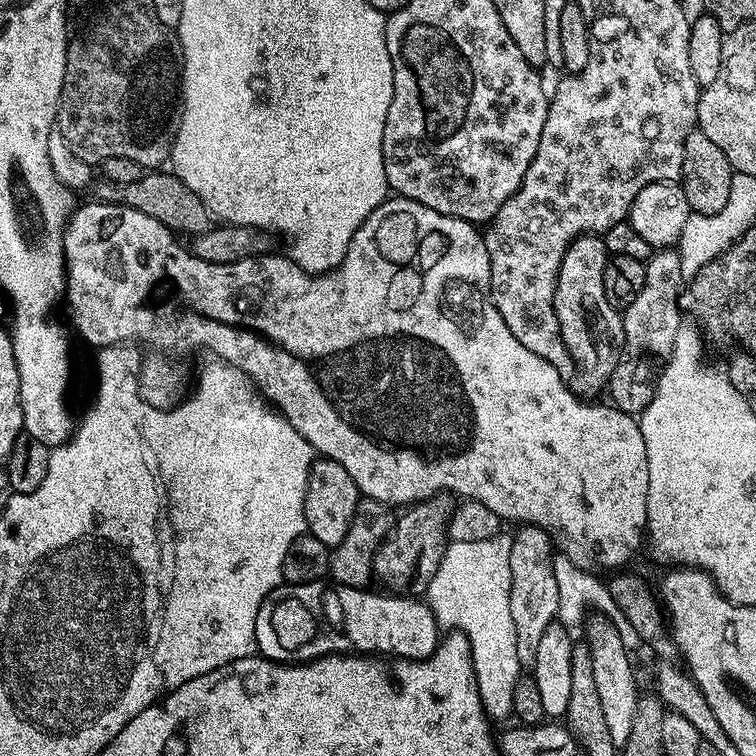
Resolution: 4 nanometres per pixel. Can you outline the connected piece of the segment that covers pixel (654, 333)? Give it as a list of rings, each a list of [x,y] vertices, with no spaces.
[[[662,248],[653,251],[648,257],[644,269],[646,270],[646,282],[642,290],[638,290],[638,298],[630,302],[628,308],[623,309],[622,319],[624,322],[624,347],[623,355],[614,366],[612,377],[607,382],[606,392],[612,395],[611,403],[621,408],[623,412],[639,414],[650,406],[650,402],[656,393],[656,381],[674,350],[674,338],[678,338],[678,330],[682,323],[680,317],[680,296],[682,300],[682,289],[686,284],[686,274],[682,270],[679,251],[672,248]]]

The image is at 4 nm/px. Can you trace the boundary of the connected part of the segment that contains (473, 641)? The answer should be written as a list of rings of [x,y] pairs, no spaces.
[[[497,534],[490,538],[486,538],[482,542],[456,542],[451,541],[444,549],[444,557],[438,566],[438,574],[434,574],[434,578],[428,583],[428,591],[426,593],[426,603],[436,616],[437,625],[443,626],[446,629],[455,630],[457,633],[463,633],[465,639],[468,640],[468,645],[472,651],[472,674],[476,689],[480,691],[480,702],[484,707],[485,713],[493,721],[500,720],[503,716],[506,718],[512,716],[512,703],[514,702],[514,686],[520,681],[522,669],[518,658],[516,657],[516,643],[514,642],[514,618],[510,618],[510,546],[511,539],[504,534]]]

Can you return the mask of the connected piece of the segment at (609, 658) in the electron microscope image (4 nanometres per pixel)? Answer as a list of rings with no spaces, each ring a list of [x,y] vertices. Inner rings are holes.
[[[606,622],[589,623],[586,643],[594,662],[594,679],[599,699],[603,707],[607,729],[610,730],[611,741],[616,749],[626,746],[626,738],[630,738],[630,730],[634,727],[634,710],[638,710],[641,693],[636,692],[636,680],[632,674],[632,660],[628,657],[628,648],[624,645],[624,636],[614,630]]]

